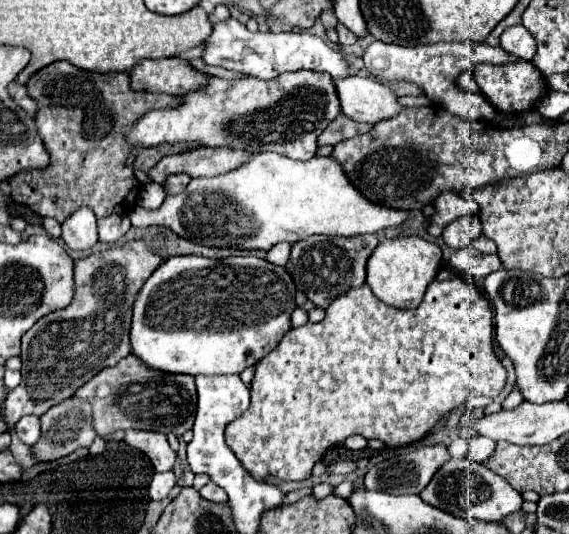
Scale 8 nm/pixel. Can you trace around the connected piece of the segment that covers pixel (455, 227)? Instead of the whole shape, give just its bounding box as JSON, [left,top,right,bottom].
[441,214,482,250]

